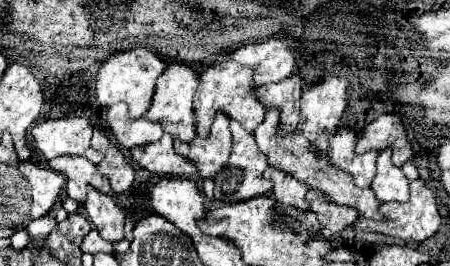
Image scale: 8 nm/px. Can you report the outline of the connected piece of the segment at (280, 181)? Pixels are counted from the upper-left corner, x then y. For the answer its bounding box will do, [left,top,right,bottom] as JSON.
[270,169,310,209]

